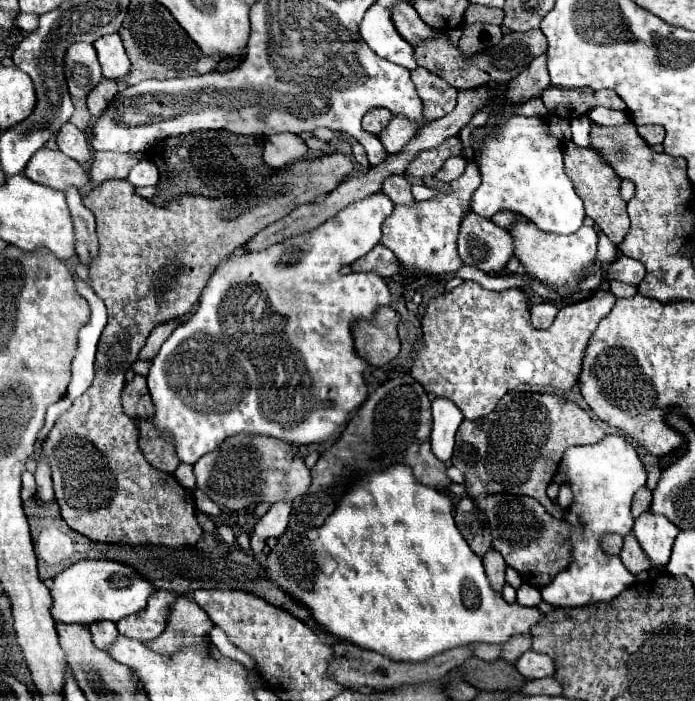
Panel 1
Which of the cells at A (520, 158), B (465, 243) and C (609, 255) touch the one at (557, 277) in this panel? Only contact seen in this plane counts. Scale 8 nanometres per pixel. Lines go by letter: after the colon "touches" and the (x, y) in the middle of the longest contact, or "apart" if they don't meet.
A: touches (548, 231)
B: touches (512, 241)
C: touches (597, 242)

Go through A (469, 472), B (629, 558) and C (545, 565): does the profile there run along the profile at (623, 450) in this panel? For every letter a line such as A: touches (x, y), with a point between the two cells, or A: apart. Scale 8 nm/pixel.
A: touches (579, 444)
B: touches (625, 566)
C: touches (571, 554)

